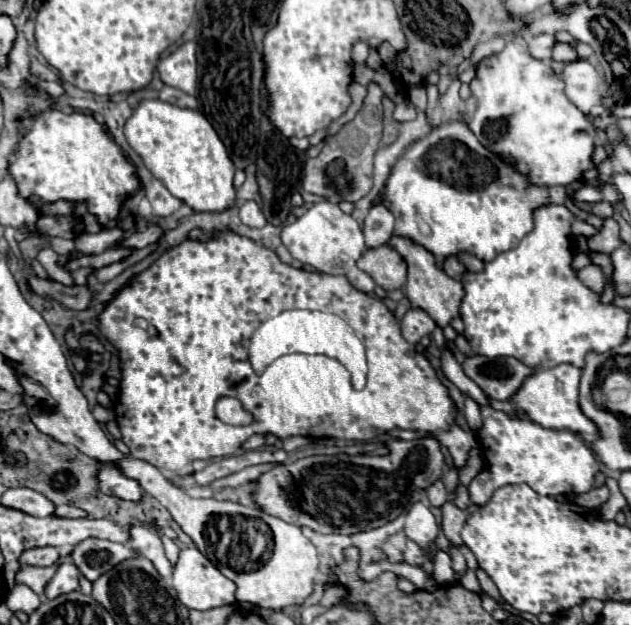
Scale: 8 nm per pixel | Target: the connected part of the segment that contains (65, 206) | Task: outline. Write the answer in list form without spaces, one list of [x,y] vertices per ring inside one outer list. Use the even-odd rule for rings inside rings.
[[[65,200],[53,202],[49,206],[43,204],[43,214],[69,214],[71,210],[73,210],[73,204],[71,202],[65,202]]]

